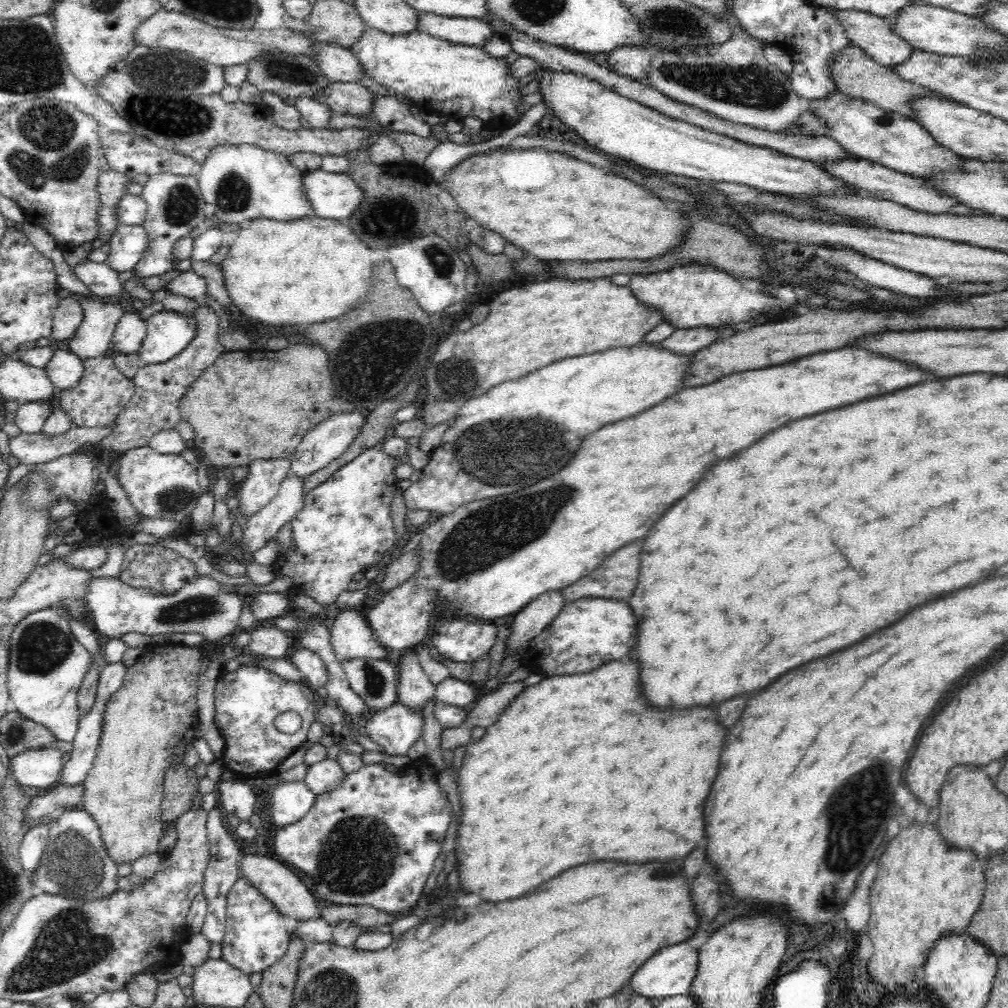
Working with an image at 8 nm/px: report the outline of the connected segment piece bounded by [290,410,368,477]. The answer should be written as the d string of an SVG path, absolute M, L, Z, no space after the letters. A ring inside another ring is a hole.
M342 412L330 416L330 419L324 420L311 428L300 441L300 444L295 448L294 454L291 456L291 474L298 477L308 477L314 475L322 468L338 458L349 444L356 438L356 435L362 430L364 423L367 420L368 413Z

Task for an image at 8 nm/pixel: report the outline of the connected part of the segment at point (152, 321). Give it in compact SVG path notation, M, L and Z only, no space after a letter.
M173 310L156 312L145 323L147 336L139 352L144 367L170 362L190 346L198 332L194 315Z

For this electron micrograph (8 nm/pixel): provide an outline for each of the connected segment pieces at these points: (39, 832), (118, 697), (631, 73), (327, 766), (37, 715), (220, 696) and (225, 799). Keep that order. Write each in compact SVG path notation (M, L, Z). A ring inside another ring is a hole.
M35 826L28 832L19 846L19 859L26 870L32 874L38 870L44 850L47 848L49 838L49 826Z
M165 643L159 646L158 652L154 648L141 654L137 662L128 667L122 686L112 692L112 696L106 700L104 704L104 712L100 718L100 740L98 740L98 748L96 758L94 759L92 768L88 770L85 781L83 782L83 804L84 810L94 818L94 821L100 828L103 844L106 845L106 851L110 855L110 859L114 863L132 863L140 856L149 855L158 852L158 846L162 844L163 836L166 832L167 825L161 821L161 802L163 799L163 784L166 771L175 763L183 762L185 754L185 745L190 742L194 734L195 726L199 724L197 715L197 702L195 701L195 694L197 691L197 684L200 674L200 660L202 656L198 651L197 646L188 647L186 645L179 645L174 643Z
M622 47L610 52L607 63L608 70L621 74L627 79L641 80L649 72L650 58L654 51L646 47Z
M328 758L309 766L303 781L319 795L336 788L344 776L346 774L337 759Z
M53 608L34 612L19 624L11 626L8 646L7 687L12 707L28 720L48 728L57 740L73 742L78 730L78 703L76 694L88 672L92 657L70 630L67 618Z
M240 665L235 672L223 673L214 691L214 719L224 737L220 762L225 770L244 778L265 777L276 772L278 765L306 742L309 726L316 719L314 702L314 691L306 681L284 680L256 665ZM288 711L302 717L302 726L296 734L284 734L274 726L274 719Z
M234 778L216 785L219 807L224 813L238 817L241 822L249 822L254 815L257 792L244 780Z

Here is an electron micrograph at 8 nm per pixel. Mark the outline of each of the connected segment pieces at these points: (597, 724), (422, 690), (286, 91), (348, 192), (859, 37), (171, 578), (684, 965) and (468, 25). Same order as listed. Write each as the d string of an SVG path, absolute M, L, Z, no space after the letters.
M610 662L598 667L592 674L544 676L538 683L526 686L504 710L504 714L492 726L486 728L486 734L479 741L472 741L467 745L468 756L460 767L460 782L457 784L462 798L462 820L458 828L456 856L460 862L462 886L468 892L476 892L482 900L500 902L508 898L518 898L540 886L542 882L554 878L562 870L584 862L616 860L626 864L644 864L648 860L674 860L686 856L704 838L702 804L710 794L710 788L718 774L714 766L724 736L726 732L718 726L716 710L712 708L690 708L674 712L674 716L672 712L654 712L654 708L646 708L646 704L642 704L642 696L638 696L638 664L634 662Z
M404 651L395 655L397 668L397 700L410 710L423 708L428 698L435 696L434 685L418 661L418 653Z
M261 52L258 56L246 62L246 81L263 92L277 94L286 104L294 102L300 96L318 98L320 90L330 82L324 77L318 65L314 63L309 54L286 54L285 52Z
M322 169L305 173L304 191L309 199L309 212L330 220L350 216L364 198L364 190L346 173L336 174Z
M834 9L833 12L844 22L849 46L861 48L876 64L886 67L904 63L913 52L913 48L897 35L887 18L864 11Z
M145 540L142 544L134 543L128 548L121 565L119 579L134 588L151 588L160 594L172 594L178 592L186 582L192 582L198 575L194 564L188 559L171 549L153 544L153 541Z
M674 944L670 948L662 948L658 954L648 959L632 976L628 987L636 995L659 1001L670 996L685 995L689 992L697 973L699 950L688 944Z
M430 12L418 13L416 17L418 30L451 43L480 47L496 33L490 24L478 18L432 15Z

